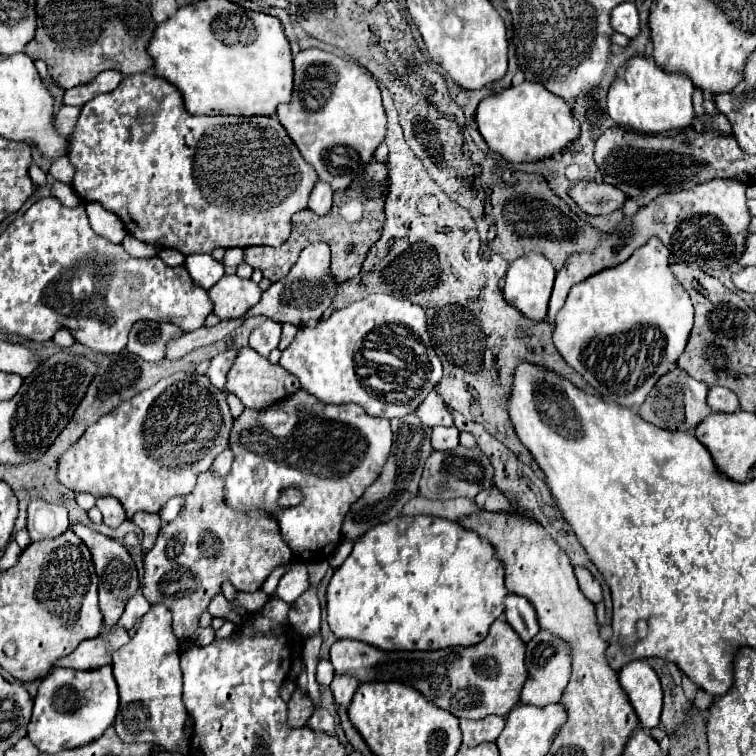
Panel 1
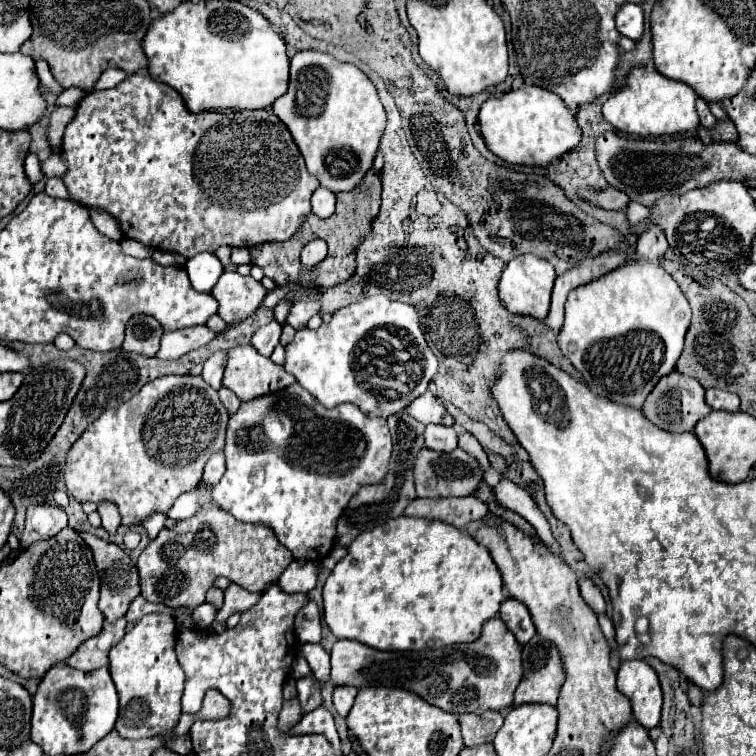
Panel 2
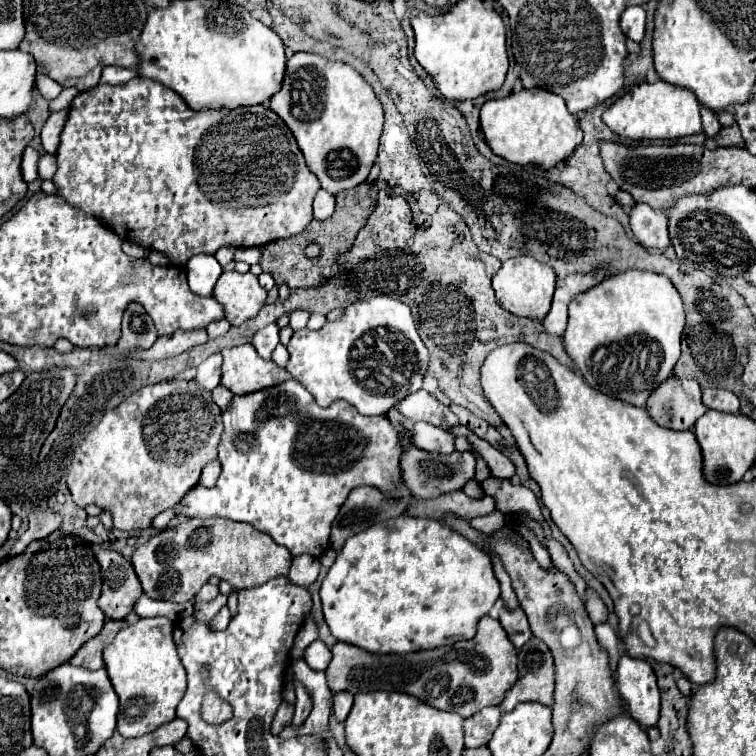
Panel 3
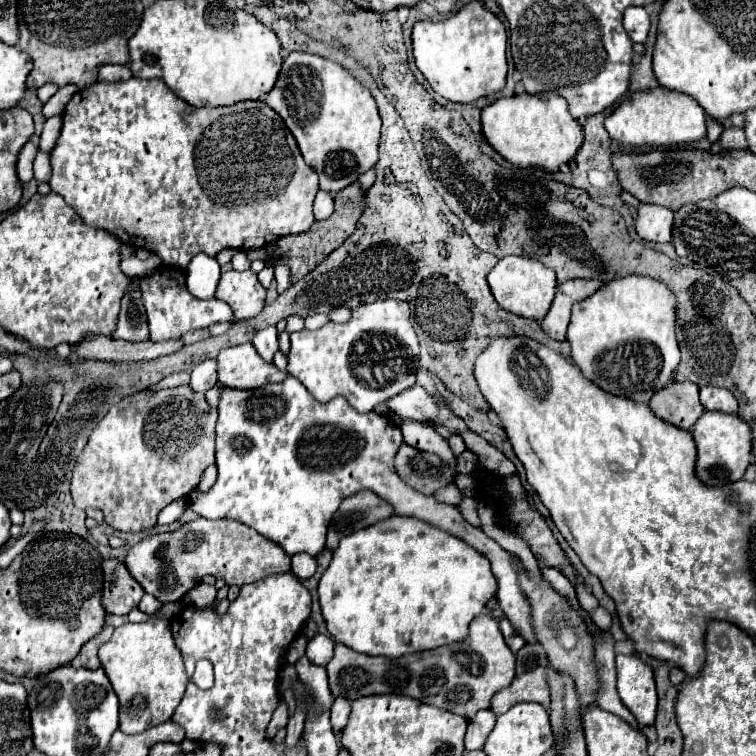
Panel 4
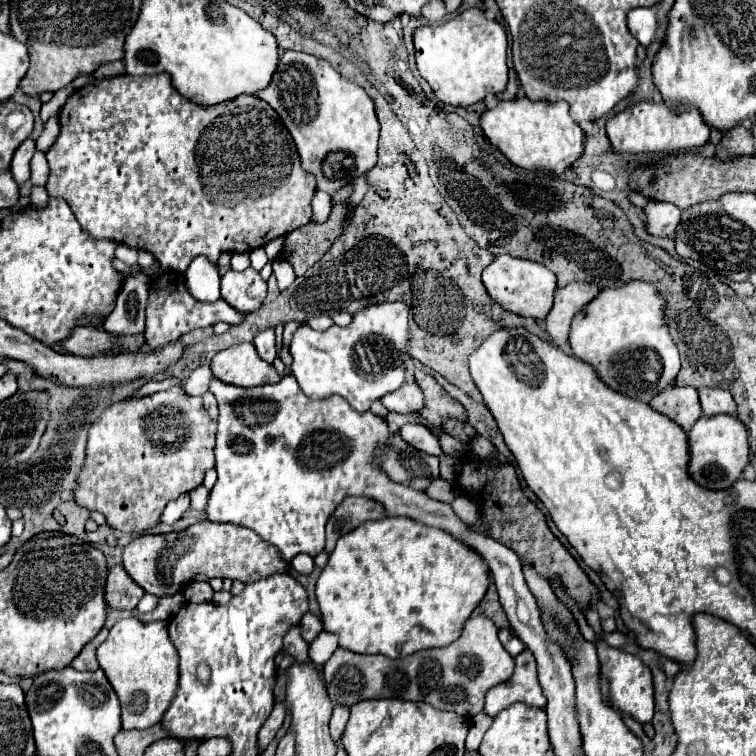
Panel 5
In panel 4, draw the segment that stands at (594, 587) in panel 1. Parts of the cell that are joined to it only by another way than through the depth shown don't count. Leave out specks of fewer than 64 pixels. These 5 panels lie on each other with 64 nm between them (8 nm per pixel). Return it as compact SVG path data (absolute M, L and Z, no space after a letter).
M598 606L598 608L590 614L590 618L592 618L592 622L594 622L598 628L602 628L602 630L608 630L610 624L612 624L610 612L608 612L606 608L602 608L602 606Z

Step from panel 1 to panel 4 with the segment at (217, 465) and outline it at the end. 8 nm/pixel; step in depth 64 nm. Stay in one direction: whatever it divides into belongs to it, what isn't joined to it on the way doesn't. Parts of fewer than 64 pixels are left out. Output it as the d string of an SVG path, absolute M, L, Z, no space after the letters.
M208 466L208 468L204 470L204 476L202 476L198 488L200 488L202 492L206 492L214 482L216 482L216 466Z

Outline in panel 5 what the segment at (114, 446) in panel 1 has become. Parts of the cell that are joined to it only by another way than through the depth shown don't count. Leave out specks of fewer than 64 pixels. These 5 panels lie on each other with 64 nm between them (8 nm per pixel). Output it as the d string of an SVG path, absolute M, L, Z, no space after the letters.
M182 386L144 398L126 398L112 404L88 432L86 458L76 476L74 502L106 516L108 526L122 532L144 532L160 522L166 504L202 484L204 472L214 468L216 422L204 412L200 396L188 396Z

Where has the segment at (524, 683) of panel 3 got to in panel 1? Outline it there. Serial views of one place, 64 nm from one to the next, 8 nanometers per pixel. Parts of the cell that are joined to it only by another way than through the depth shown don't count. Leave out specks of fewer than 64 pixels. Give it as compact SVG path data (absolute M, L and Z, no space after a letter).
M540 630L528 644L526 644L526 668L528 668L528 680L522 690L522 702L534 704L534 706L548 706L560 702L560 696L570 680L570 666L572 666L572 650L564 640L558 640L558 636L552 636L550 632Z

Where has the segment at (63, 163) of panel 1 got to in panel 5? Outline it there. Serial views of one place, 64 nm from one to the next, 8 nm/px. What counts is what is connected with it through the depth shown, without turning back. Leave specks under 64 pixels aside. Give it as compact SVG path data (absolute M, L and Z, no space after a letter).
M36 152L34 158L32 158L32 176L30 176L30 180L36 186L44 186L48 176L50 176L50 168L48 168L48 162L46 162L46 154Z

